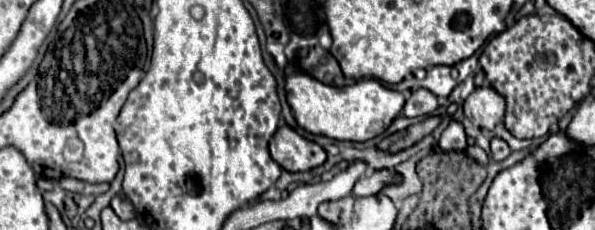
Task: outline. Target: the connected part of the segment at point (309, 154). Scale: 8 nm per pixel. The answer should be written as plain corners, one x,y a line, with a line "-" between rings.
283,125
275,131
269,143
271,157
287,171
309,171
325,163
325,151
313,141
301,137
289,125

